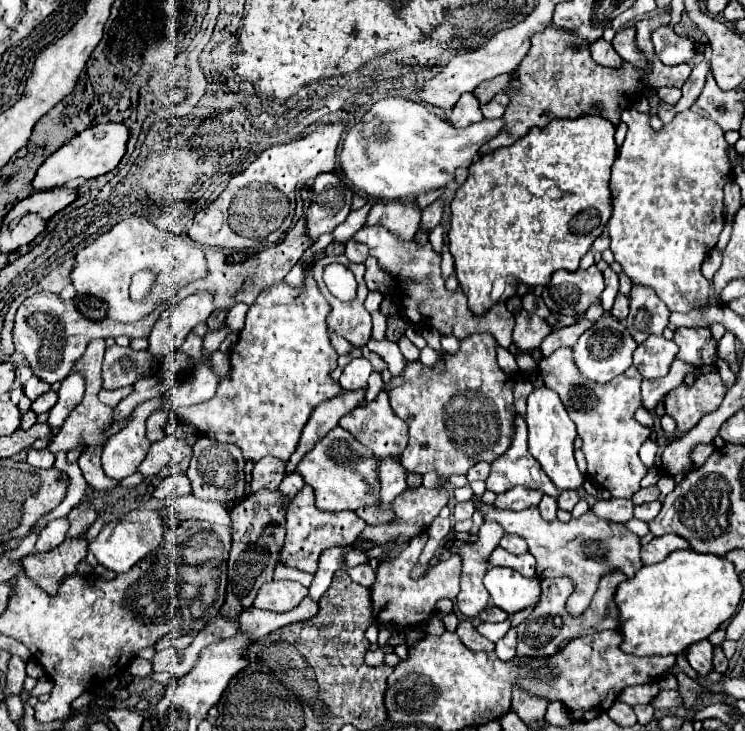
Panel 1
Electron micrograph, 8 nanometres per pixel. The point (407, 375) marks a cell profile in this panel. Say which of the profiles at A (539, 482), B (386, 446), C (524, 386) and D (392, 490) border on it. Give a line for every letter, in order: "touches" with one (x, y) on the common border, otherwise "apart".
A: touches (511, 441)
B: touches (400, 419)
C: touches (513, 395)
D: touches (402, 464)

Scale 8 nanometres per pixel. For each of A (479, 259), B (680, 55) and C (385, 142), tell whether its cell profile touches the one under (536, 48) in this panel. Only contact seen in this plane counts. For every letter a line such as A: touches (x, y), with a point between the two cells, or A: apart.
A: touches (537, 126)
B: touches (654, 52)
C: touches (495, 135)

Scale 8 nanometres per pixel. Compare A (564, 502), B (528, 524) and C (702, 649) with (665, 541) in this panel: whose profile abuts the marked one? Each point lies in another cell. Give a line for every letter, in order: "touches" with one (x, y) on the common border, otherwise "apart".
A: apart
B: touches (639, 555)
C: apart

